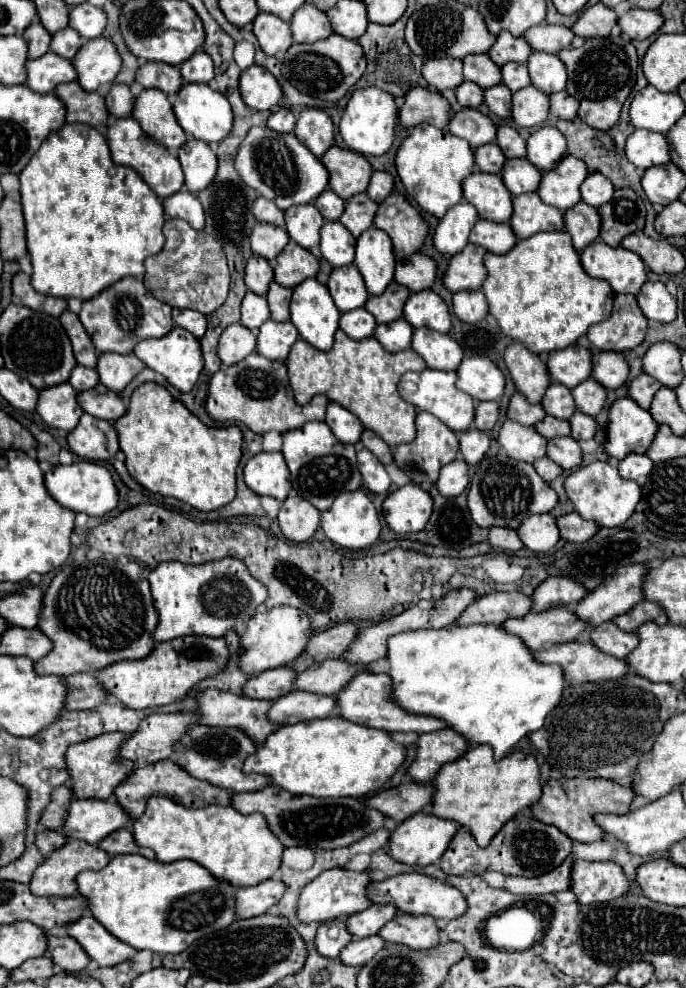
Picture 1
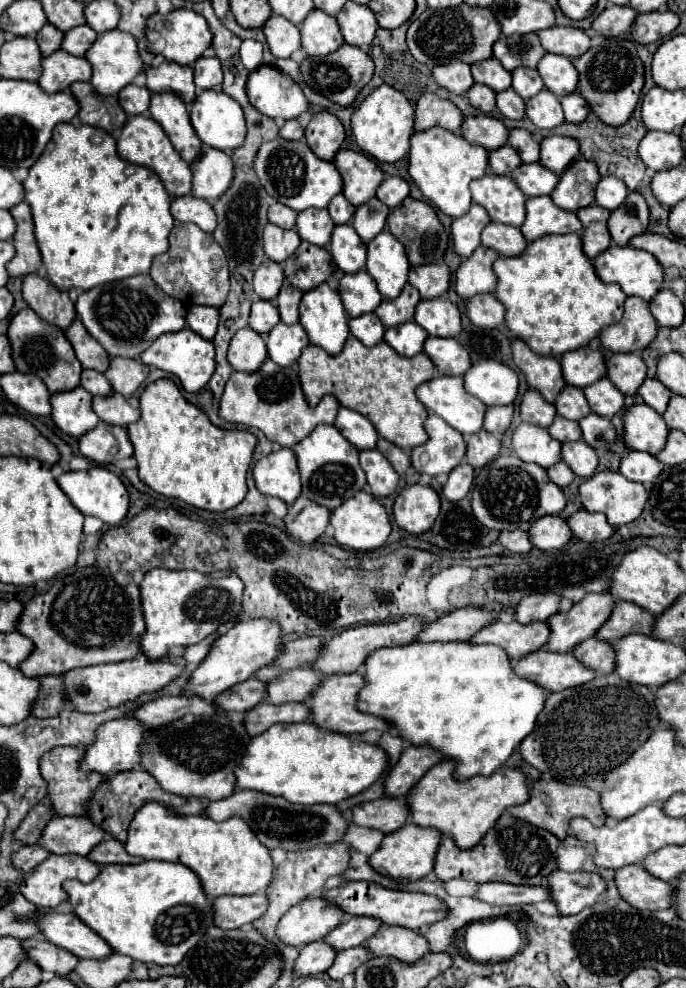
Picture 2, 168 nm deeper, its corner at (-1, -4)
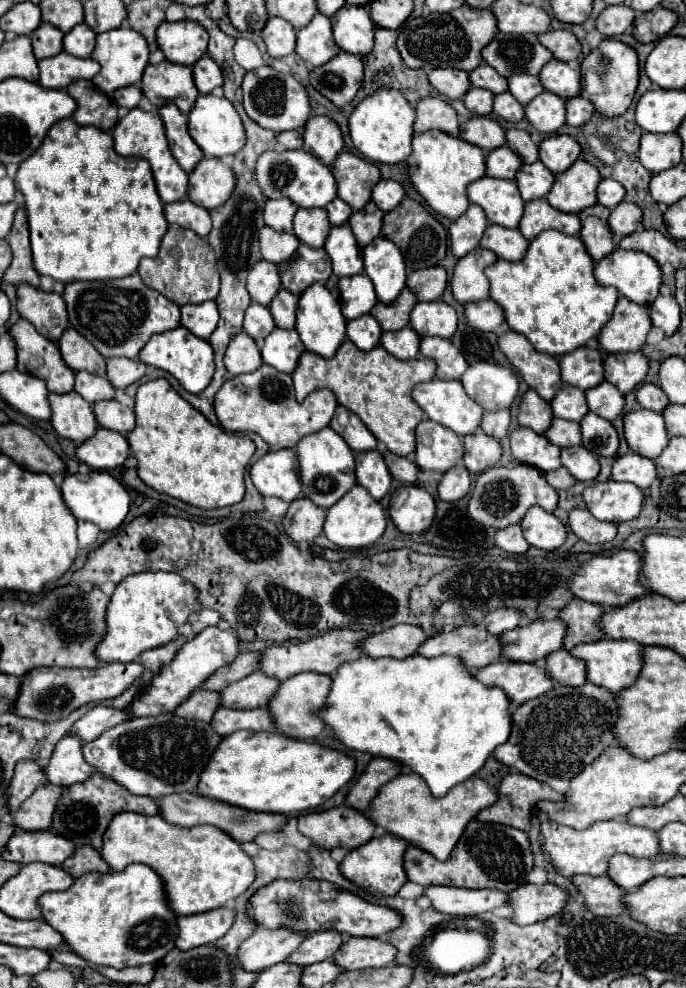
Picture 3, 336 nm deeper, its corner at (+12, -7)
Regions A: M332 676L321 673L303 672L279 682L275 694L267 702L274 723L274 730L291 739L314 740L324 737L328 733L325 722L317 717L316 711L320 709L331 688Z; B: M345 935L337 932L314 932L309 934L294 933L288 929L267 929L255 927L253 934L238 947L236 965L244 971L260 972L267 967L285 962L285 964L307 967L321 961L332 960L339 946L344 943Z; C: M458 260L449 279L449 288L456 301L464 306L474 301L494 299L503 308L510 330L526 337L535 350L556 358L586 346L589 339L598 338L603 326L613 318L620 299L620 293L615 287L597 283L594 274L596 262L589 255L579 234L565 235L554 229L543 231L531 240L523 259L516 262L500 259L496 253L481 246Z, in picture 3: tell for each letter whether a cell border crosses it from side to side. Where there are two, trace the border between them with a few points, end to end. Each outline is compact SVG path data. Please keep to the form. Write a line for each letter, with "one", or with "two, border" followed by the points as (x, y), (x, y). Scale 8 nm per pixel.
A: one
B: two, border (306, 935), (286, 957), (285, 961)
C: two, border (498, 258), (484, 270), (484, 274), (489, 282), (490, 297)

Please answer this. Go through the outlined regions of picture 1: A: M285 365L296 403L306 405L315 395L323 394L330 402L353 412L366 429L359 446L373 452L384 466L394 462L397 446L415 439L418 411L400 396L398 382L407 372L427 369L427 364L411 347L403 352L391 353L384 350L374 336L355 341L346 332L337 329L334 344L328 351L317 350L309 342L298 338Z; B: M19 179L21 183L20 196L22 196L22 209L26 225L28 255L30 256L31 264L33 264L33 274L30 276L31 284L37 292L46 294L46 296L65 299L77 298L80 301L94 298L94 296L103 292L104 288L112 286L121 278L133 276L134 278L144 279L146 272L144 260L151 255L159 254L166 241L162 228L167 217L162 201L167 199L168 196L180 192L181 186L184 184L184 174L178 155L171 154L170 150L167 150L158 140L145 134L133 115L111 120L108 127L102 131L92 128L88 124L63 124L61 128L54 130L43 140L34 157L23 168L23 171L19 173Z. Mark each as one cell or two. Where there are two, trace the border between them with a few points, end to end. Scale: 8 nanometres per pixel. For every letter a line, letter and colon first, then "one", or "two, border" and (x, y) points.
A: two, border (366, 429), (374, 431), (393, 449)
B: two, border (105, 130), (110, 157), (116, 163), (132, 168), (162, 200)

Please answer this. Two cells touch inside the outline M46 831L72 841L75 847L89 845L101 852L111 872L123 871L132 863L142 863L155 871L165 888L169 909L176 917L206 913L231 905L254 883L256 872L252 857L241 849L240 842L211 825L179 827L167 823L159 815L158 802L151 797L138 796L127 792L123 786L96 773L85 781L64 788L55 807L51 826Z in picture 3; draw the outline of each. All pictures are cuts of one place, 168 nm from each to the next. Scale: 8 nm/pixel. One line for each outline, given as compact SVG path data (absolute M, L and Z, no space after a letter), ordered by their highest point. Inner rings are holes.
M96 773L85 781L64 788L55 807L51 826L46 831L72 841L75 847L89 845L100 851L102 835L107 830L113 816L121 812L135 812L147 816L159 815L158 802L151 797L138 796L127 792L123 786Z
M121 812L113 816L102 837L101 857L111 872L123 871L132 863L142 863L151 867L152 871L161 877L165 898L170 904L169 909L176 917L206 913L231 905L243 892L250 889L250 885L255 881L256 872L252 857L241 849L240 842L211 825L179 827L167 823L161 815L147 816L135 812Z

